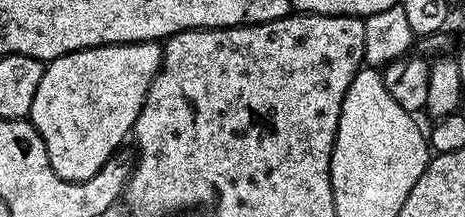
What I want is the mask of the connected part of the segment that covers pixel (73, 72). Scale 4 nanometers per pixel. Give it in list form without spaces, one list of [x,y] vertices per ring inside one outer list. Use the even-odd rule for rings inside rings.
[[[153,40],[85,48],[79,52],[64,54],[46,64],[44,78],[40,78],[40,87],[36,90],[36,98],[32,98],[32,110],[28,119],[40,138],[44,138],[48,162],[52,170],[60,174],[60,178],[68,182],[84,182],[92,178],[121,149],[118,147],[125,140],[127,143],[148,90],[158,76],[160,65],[162,44]]]

